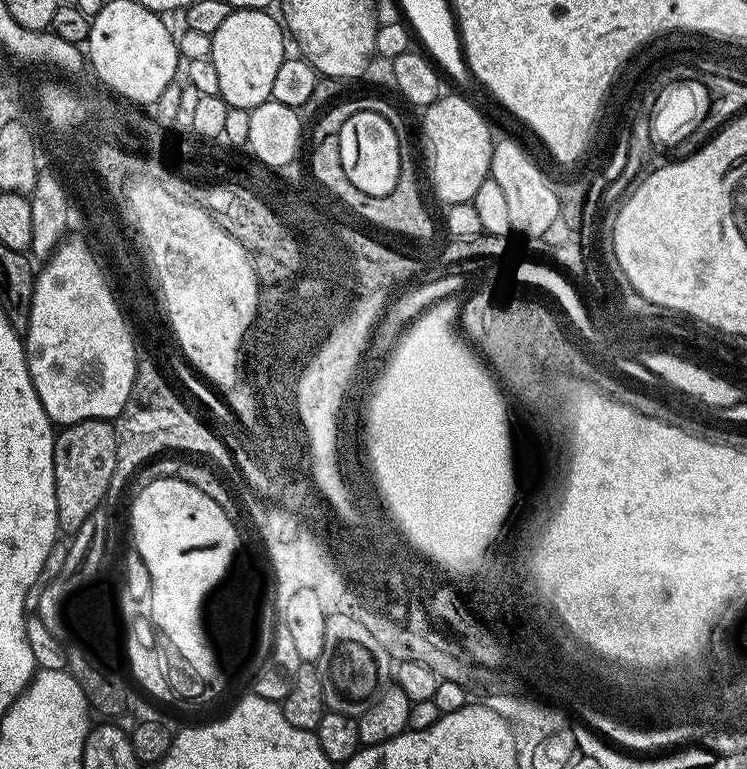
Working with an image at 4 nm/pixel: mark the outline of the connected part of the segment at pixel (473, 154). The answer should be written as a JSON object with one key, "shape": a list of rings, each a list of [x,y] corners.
{"shape":[[[441,95],[427,108],[423,109],[424,116],[424,144],[428,147],[428,176],[432,179],[432,188],[444,206],[450,204],[467,204],[472,201],[474,194],[478,194],[478,186],[489,179],[492,171],[492,146],[494,135],[488,129],[484,116],[468,100],[460,96]]]}

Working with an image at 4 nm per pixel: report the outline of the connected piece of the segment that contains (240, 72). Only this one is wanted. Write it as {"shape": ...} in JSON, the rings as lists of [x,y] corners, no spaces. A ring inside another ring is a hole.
{"shape":[[[237,8],[228,15],[226,22],[218,26],[212,37],[212,54],[210,59],[214,62],[214,71],[218,73],[218,90],[220,96],[226,101],[229,108],[254,109],[259,104],[265,104],[272,99],[274,78],[278,74],[278,66],[286,58],[284,40],[286,32],[281,21],[271,16],[271,11],[259,8]]]}

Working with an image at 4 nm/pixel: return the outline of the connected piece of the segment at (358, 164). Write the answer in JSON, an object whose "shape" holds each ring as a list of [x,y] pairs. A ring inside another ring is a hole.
{"shape":[[[356,112],[344,118],[344,125],[338,129],[338,135],[342,150],[342,170],[346,170],[346,178],[350,178],[350,182],[354,182],[362,194],[390,194],[399,180],[402,137],[395,133],[394,126],[380,113]]]}

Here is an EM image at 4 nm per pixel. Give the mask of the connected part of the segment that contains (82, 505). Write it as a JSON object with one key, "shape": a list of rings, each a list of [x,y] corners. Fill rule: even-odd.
{"shape":[[[83,420],[61,427],[54,446],[54,486],[58,522],[63,531],[75,534],[86,518],[105,503],[104,495],[114,484],[116,469],[116,425],[107,420]]]}

